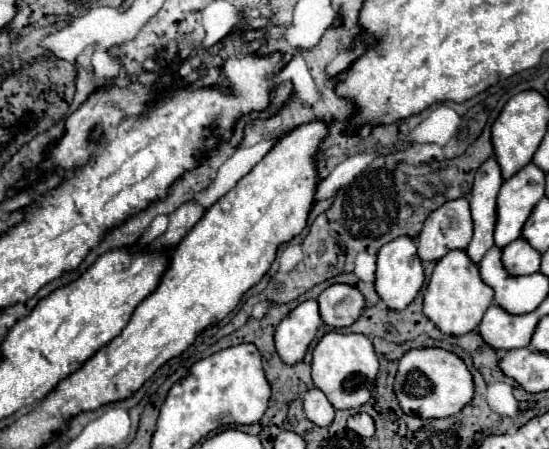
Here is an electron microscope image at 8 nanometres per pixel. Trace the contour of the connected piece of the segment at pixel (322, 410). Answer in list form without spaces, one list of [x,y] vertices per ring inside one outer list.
[[[312,388],[304,392],[302,396],[304,402],[304,412],[306,416],[316,424],[316,426],[328,426],[334,418],[334,406],[328,402],[326,394],[318,388]]]

